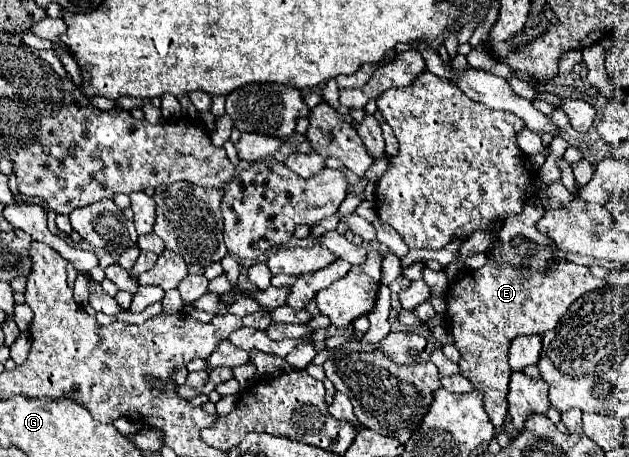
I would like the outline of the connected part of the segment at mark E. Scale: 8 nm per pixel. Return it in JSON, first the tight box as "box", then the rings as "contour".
{"box":[447,258,607,432],"contour":[[[493,258],[477,268],[465,270],[459,280],[449,288],[447,302],[447,324],[455,338],[455,346],[461,352],[459,368],[461,374],[483,392],[485,412],[489,414],[497,432],[503,432],[507,416],[507,386],[511,366],[507,362],[507,350],[515,336],[521,334],[543,334],[559,324],[559,318],[567,308],[591,290],[599,290],[607,280],[597,278],[587,266],[573,262],[551,262],[545,272],[533,272],[529,266],[497,264]]]}

